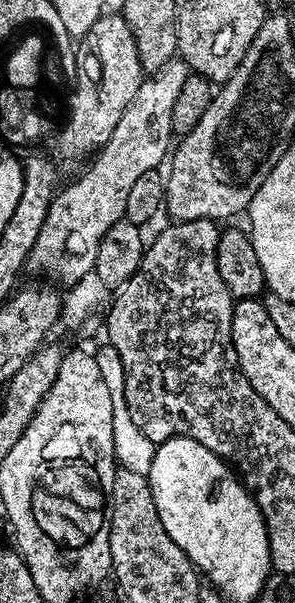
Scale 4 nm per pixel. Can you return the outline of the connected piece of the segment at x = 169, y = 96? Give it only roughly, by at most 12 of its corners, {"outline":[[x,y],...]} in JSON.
{"outline":[[189,74],[145,78],[92,168],[53,198],[26,264],[69,289],[96,270],[135,181],[173,146]]}

